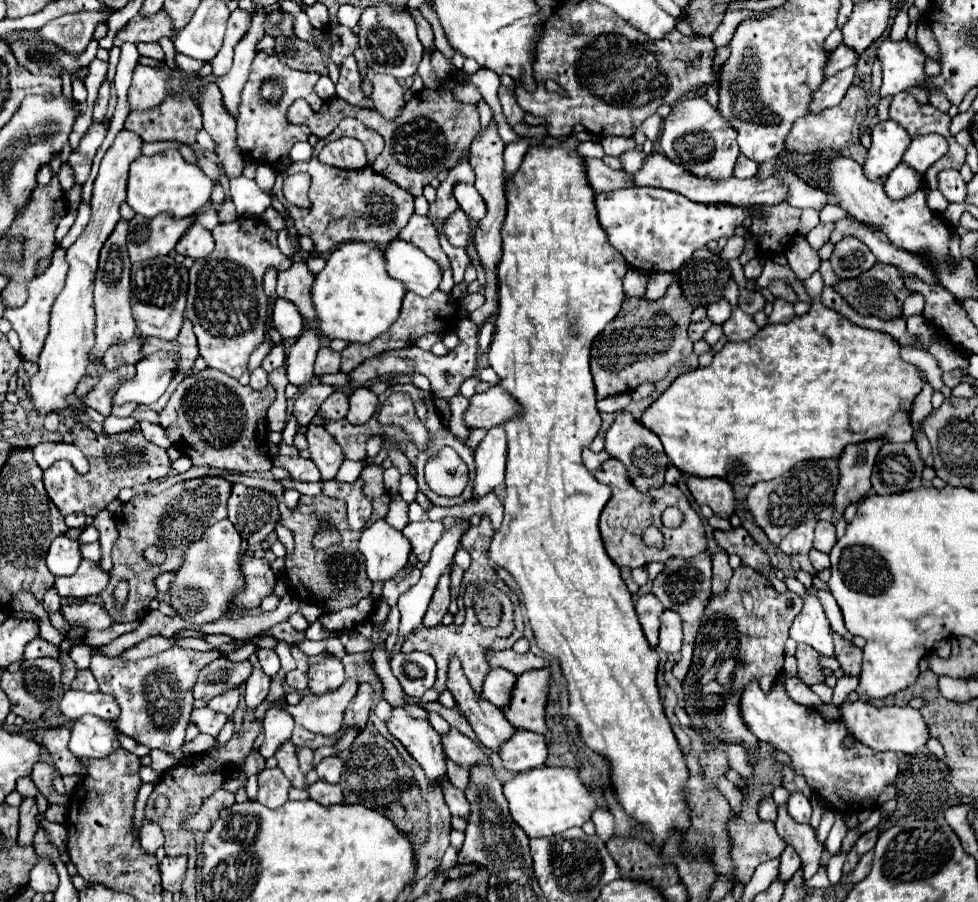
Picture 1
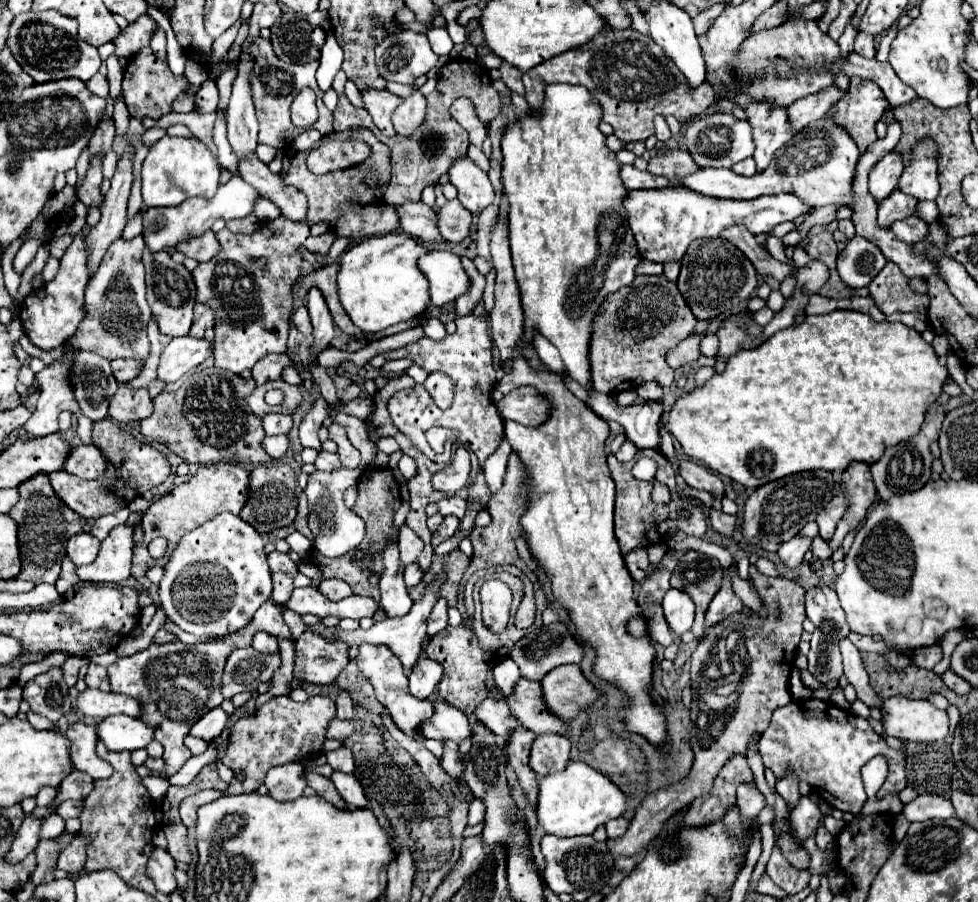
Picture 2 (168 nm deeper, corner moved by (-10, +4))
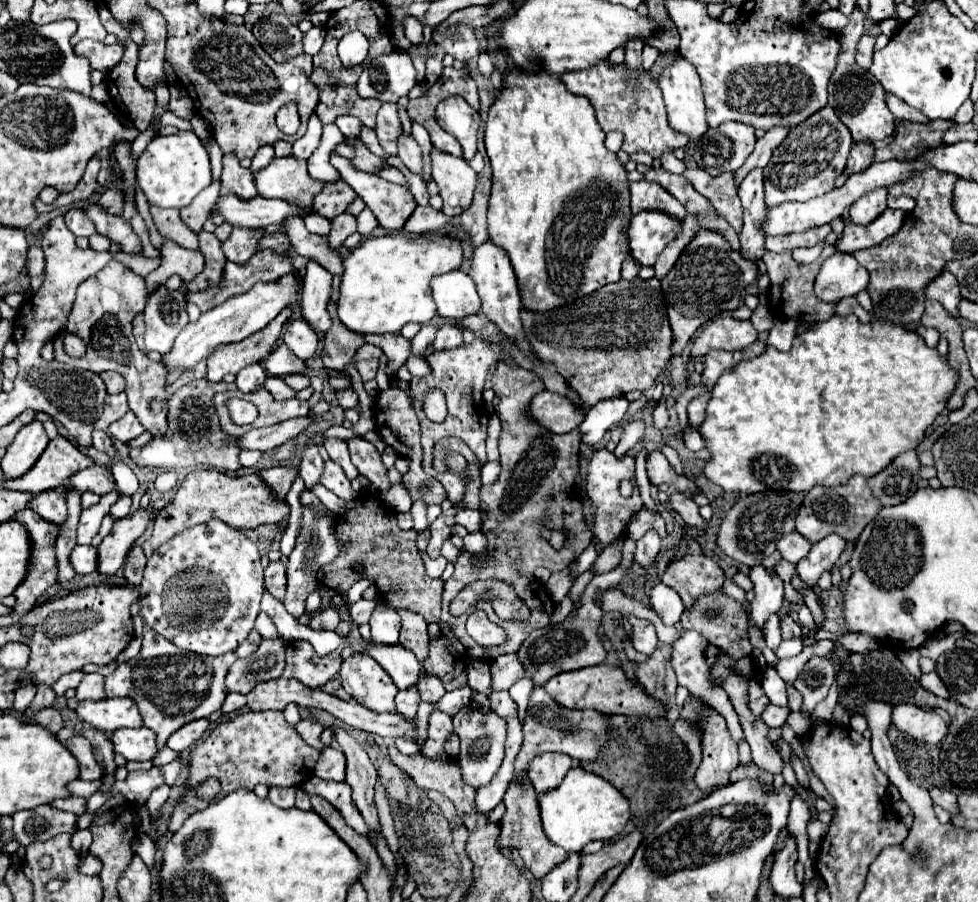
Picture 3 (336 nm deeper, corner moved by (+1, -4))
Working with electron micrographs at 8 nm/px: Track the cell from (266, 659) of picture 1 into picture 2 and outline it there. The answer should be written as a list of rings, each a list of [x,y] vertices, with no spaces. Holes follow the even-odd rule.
[[[258,632],[258,634],[254,636],[254,640],[252,640],[252,648],[258,650],[258,652],[264,652],[264,654],[268,654],[268,652],[278,652],[278,642],[276,642],[276,638],[274,638],[272,634]]]

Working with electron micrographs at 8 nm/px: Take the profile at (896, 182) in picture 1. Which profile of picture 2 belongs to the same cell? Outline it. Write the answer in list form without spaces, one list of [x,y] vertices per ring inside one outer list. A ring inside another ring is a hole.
[[[896,188],[896,192],[892,192],[892,196],[884,198],[878,204],[878,224],[882,228],[888,228],[894,220],[912,216],[916,204],[918,204],[918,200],[912,200],[912,196],[904,196],[904,192],[900,192],[900,188]]]

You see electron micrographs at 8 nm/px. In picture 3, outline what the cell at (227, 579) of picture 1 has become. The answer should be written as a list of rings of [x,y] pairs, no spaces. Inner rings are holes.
[[[209,520],[161,544],[147,560],[139,590],[141,618],[177,648],[209,656],[235,652],[253,630],[265,590],[259,550],[241,530]]]

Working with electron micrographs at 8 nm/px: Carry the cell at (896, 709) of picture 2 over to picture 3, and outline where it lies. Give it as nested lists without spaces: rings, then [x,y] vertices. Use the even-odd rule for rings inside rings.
[[[897,704],[893,710],[893,724],[911,738],[929,744],[941,742],[947,734],[947,724],[937,712],[921,710],[915,704]]]

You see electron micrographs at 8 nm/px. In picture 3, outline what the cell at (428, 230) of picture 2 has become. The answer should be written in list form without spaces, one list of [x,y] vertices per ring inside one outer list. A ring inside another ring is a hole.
[[[331,152],[331,166],[337,168],[337,172],[341,174],[341,178],[363,198],[363,202],[367,204],[367,208],[371,208],[371,212],[375,214],[377,222],[387,228],[387,230],[401,230],[403,224],[407,222],[407,218],[411,216],[411,212],[415,210],[415,198],[413,194],[405,188],[405,186],[399,186],[399,184],[391,184],[391,182],[385,182],[381,178],[377,178],[375,174],[367,174],[367,172],[361,172],[353,166],[351,160]]]

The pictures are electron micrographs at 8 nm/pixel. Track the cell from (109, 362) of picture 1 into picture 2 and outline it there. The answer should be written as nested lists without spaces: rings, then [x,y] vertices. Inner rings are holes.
[[[122,358],[112,360],[112,372],[118,382],[128,382],[128,380],[136,378],[140,374],[142,366],[144,366],[142,360],[122,360]]]

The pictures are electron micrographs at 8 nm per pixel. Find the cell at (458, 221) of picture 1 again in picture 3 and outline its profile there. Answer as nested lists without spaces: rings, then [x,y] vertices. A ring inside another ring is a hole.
[[[417,206],[413,216],[405,222],[403,232],[405,234],[427,234],[427,232],[439,232],[449,222],[449,216],[445,216],[441,210],[433,210],[431,206]]]

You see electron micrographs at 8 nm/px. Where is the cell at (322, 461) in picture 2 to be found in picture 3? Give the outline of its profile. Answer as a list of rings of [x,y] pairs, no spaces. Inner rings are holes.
[[[325,462],[325,472],[321,478],[321,484],[325,488],[329,488],[333,494],[337,494],[341,500],[353,500],[357,496],[357,492],[351,488],[351,480],[345,476],[343,468],[337,466],[335,462]]]

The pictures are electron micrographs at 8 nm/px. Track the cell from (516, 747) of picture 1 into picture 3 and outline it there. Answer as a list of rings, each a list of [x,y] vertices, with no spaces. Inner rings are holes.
[[[541,754],[531,762],[529,768],[529,780],[537,792],[537,796],[543,796],[545,792],[551,792],[561,784],[565,774],[575,766],[575,760],[567,754]]]

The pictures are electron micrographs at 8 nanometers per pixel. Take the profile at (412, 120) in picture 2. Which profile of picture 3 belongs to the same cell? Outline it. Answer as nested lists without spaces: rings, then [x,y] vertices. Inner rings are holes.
[[[407,134],[399,136],[399,154],[397,156],[403,160],[403,164],[409,168],[409,172],[423,176],[423,154],[413,136],[407,136]]]

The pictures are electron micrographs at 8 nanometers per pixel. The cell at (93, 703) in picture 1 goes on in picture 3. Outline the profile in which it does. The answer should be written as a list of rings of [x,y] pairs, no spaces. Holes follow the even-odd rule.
[[[129,698],[85,700],[77,708],[77,716],[93,728],[113,732],[117,728],[141,728],[143,720],[139,708]]]

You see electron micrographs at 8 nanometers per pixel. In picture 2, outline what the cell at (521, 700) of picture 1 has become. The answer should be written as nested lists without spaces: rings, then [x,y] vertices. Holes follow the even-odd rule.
[[[578,664],[554,668],[542,678],[544,704],[556,718],[570,722],[598,696],[596,688],[582,676]]]

